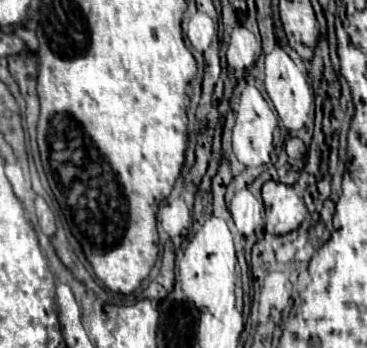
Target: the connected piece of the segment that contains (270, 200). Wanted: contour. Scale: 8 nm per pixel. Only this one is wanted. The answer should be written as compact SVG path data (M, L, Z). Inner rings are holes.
M267 181L263 185L263 201L267 215L265 229L273 235L297 229L307 215L307 207L295 189L277 181Z

